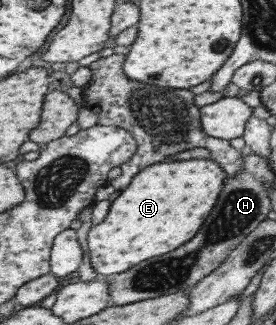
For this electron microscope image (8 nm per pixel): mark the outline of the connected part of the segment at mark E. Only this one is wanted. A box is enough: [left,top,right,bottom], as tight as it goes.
[89,156,228,278]

